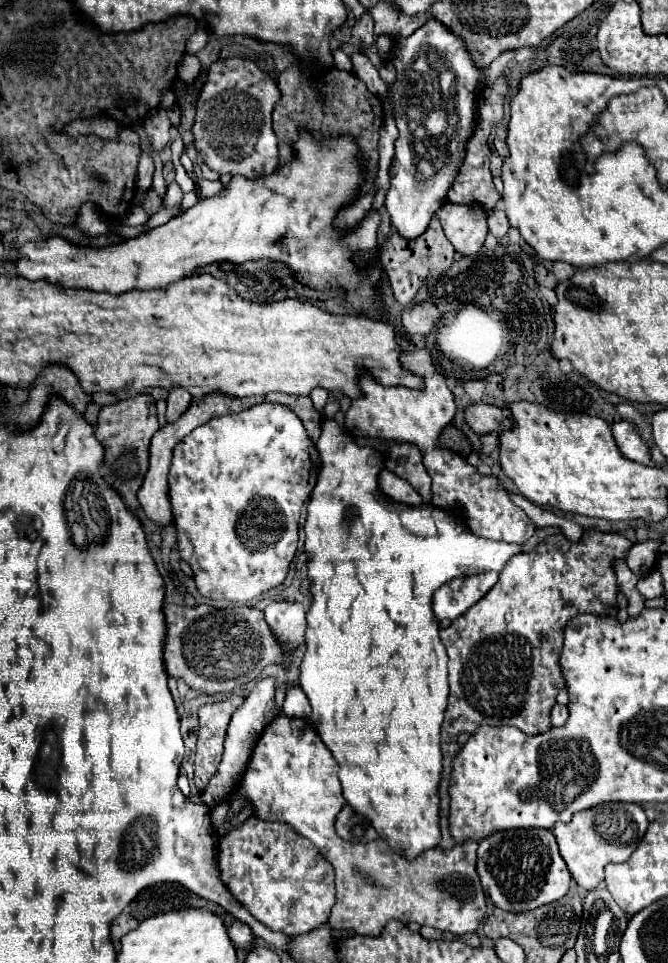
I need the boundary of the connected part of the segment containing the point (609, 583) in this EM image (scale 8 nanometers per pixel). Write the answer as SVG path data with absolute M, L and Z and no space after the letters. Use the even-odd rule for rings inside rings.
M585 532L579 544L569 542L565 536L551 536L539 548L515 556L499 574L499 582L475 604L467 614L441 630L441 642L449 656L449 706L443 720L443 730L453 736L463 732L473 734L481 724L489 726L515 726L525 734L541 734L551 728L549 712L555 696L565 688L559 668L559 654L563 648L563 628L567 620L577 614L593 612L597 616L615 616L617 592L615 572L611 560L621 558L631 542L621 534Z

